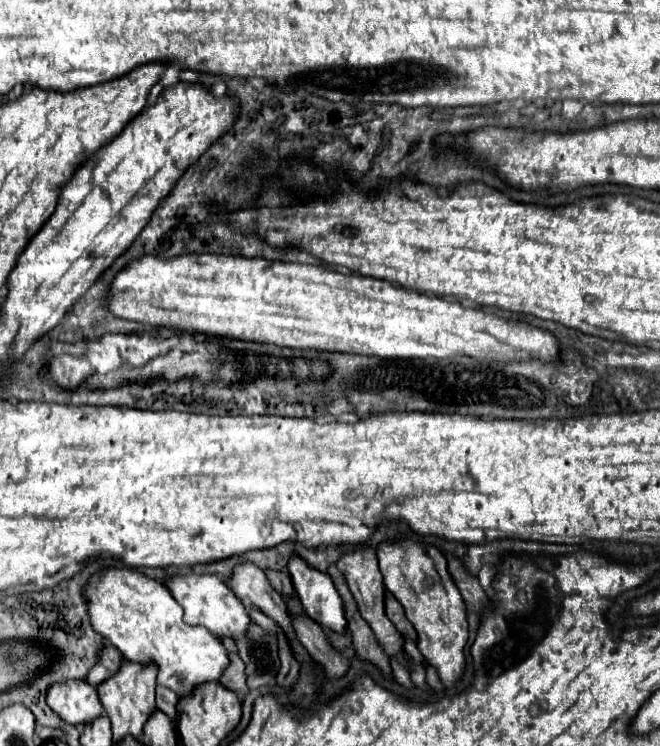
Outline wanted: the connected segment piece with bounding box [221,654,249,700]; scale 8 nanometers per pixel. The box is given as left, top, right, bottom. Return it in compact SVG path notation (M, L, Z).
M231 654L231 670L227 670L227 674L223 674L223 686L227 690L233 690L241 700L249 694L249 688L245 684L247 674L245 674L245 664L237 654Z

